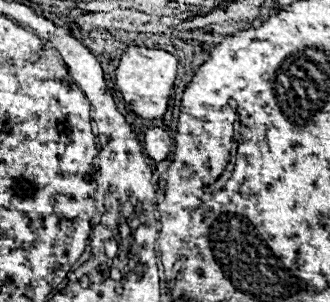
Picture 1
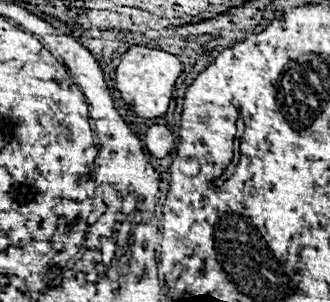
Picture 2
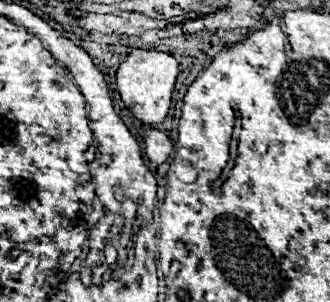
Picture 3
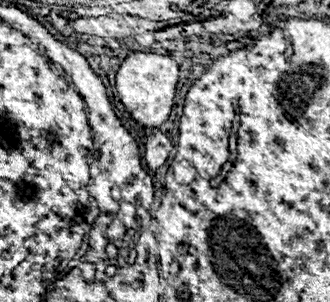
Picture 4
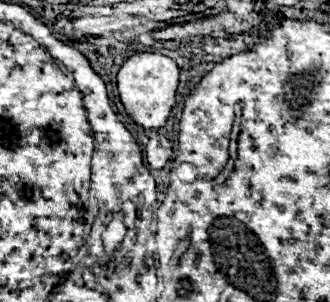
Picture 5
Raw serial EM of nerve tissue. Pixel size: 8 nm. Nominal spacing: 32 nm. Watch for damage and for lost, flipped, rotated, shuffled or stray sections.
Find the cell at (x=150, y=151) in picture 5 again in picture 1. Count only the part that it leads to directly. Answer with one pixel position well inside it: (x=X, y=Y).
(x=158, y=142)

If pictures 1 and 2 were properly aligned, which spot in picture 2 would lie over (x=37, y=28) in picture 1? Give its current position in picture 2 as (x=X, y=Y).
(x=35, y=29)

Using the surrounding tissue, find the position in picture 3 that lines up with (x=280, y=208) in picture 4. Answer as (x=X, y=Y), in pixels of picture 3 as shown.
(x=274, y=210)

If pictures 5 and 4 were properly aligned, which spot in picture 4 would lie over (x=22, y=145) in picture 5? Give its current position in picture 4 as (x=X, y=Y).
(x=23, y=147)

